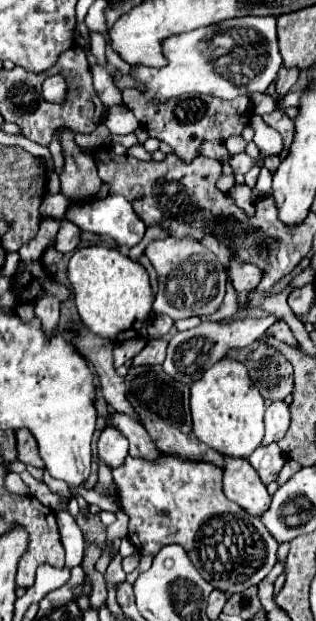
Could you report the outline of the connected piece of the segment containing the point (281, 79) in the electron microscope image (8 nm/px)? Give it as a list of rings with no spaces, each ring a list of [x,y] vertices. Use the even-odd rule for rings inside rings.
[[[281,67],[279,71],[279,77],[277,77],[277,83],[275,83],[275,89],[277,89],[277,99],[281,99],[283,95],[289,93],[289,89],[295,85],[297,81],[297,75],[299,71],[297,69],[287,69],[287,67]]]

